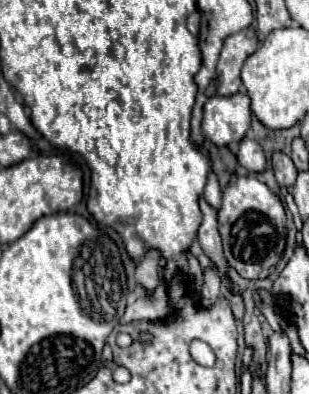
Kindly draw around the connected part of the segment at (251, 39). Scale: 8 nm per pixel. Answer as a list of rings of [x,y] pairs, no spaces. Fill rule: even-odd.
[[[245,28],[237,34],[231,34],[221,50],[221,58],[217,64],[217,96],[233,96],[235,92],[241,90],[241,66],[245,60],[257,50],[259,42],[255,36],[253,28]]]

